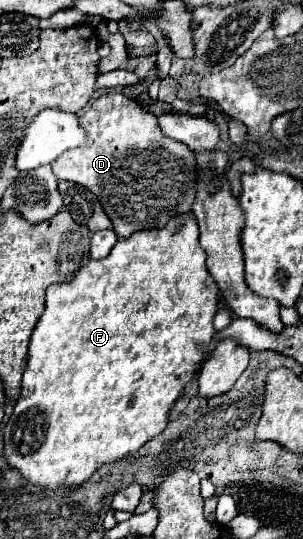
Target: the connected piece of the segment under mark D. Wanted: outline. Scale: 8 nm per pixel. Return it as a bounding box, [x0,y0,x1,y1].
[53,93,197,237]

